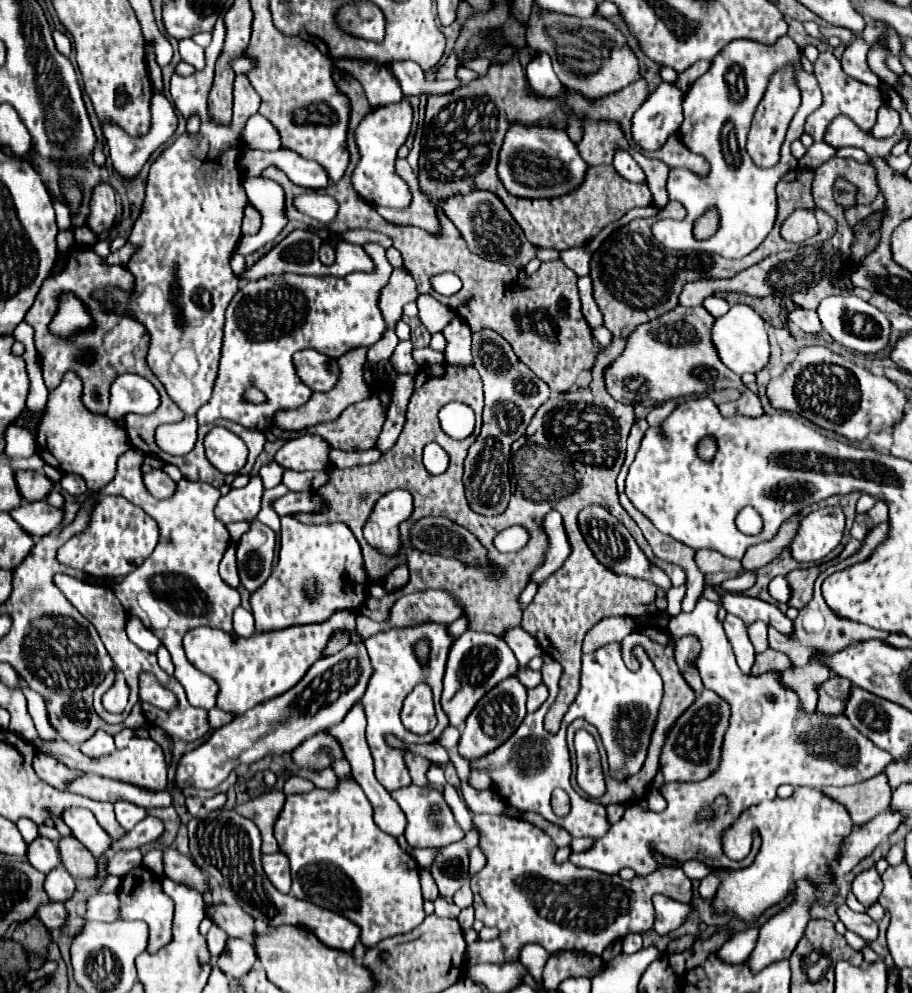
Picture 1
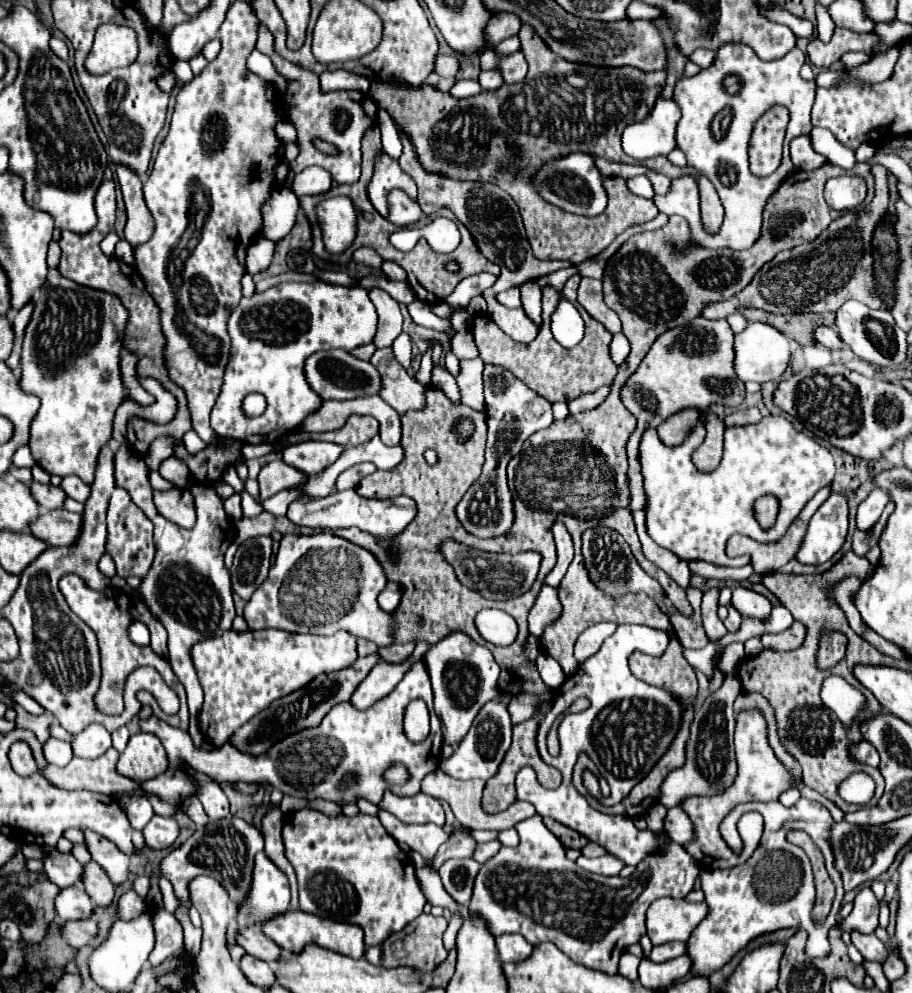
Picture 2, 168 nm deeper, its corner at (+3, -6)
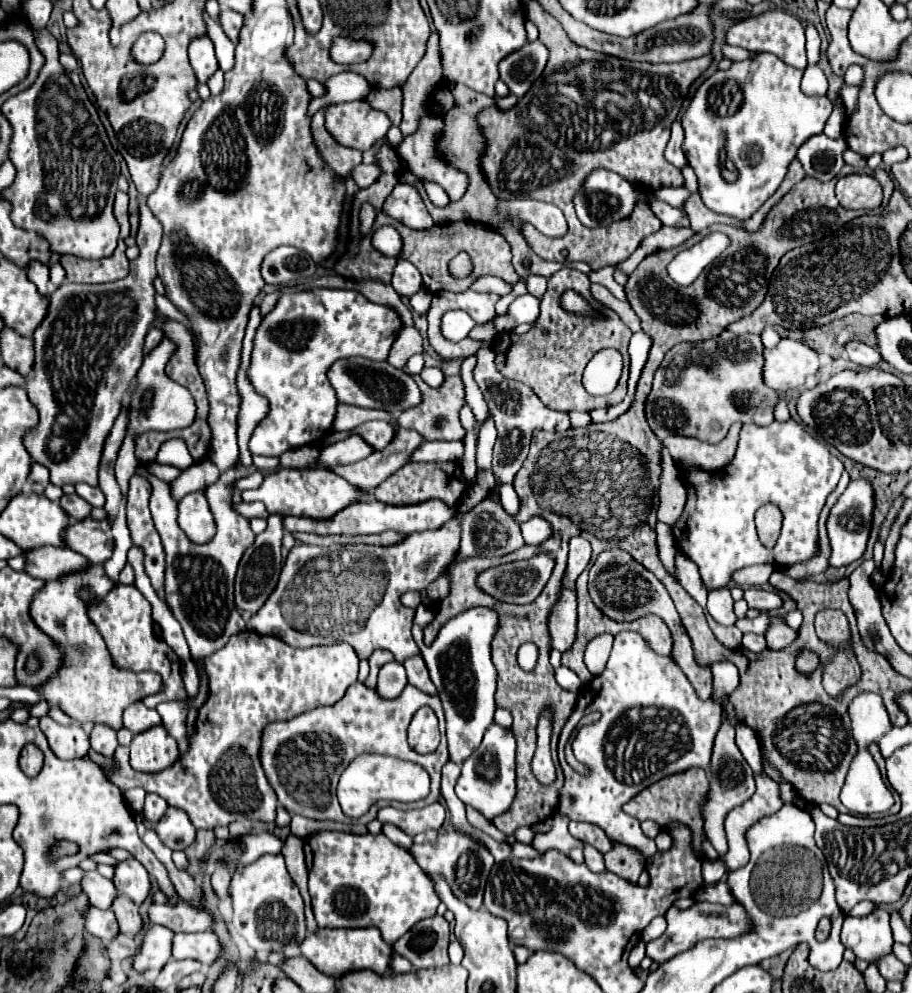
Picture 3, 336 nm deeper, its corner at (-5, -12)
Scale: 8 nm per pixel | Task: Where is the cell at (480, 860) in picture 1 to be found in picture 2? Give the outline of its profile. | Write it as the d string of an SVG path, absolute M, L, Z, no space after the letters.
M489 841L489 843L479 843L477 845L477 849L475 849L475 859L479 861L479 863L485 863L487 859L491 859L497 851L501 849L501 843L499 841Z

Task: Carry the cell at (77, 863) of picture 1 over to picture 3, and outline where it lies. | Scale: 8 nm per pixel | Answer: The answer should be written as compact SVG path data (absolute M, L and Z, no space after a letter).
M117 895L115 901L113 901L113 913L117 917L117 923L119 923L119 931L133 937L139 933L141 929L141 917L139 917L139 909L137 905L127 899L125 895Z

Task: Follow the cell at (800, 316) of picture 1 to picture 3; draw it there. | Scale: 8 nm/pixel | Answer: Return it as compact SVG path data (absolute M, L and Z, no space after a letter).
M849 341L845 345L845 351L847 351L847 357L851 361L855 361L857 365L863 365L863 367L873 367L881 361L879 357L879 351L875 347L869 347L861 341Z

